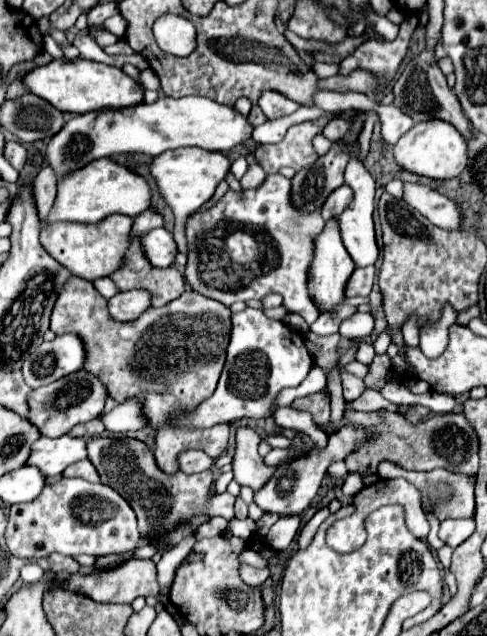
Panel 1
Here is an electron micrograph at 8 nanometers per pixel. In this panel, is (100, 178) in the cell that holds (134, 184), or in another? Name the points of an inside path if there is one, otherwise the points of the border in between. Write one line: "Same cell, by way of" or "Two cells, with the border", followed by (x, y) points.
Same cell, by way of (91, 185)

